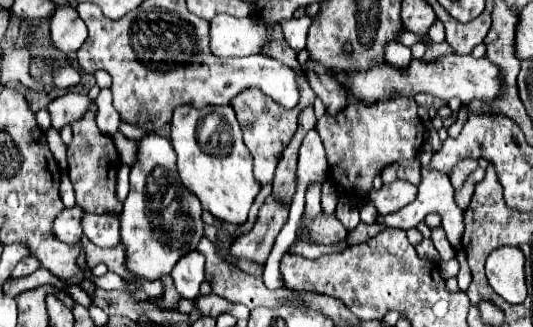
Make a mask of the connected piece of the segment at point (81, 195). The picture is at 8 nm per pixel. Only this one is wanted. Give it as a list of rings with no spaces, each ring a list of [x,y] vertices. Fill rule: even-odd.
[[[93,104],[91,110],[83,116],[83,120],[73,124],[75,138],[67,148],[69,178],[71,178],[73,188],[75,188],[77,206],[81,206],[83,210],[95,212],[95,214],[115,214],[115,216],[119,216],[123,204],[117,200],[117,194],[115,194],[115,180],[117,180],[115,176],[121,168],[121,162],[119,162],[119,154],[115,150],[113,140],[99,132],[99,128],[95,124],[95,112],[97,112],[97,106]]]

